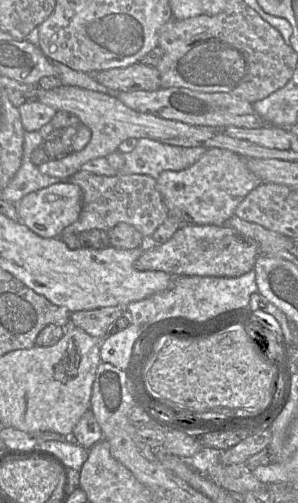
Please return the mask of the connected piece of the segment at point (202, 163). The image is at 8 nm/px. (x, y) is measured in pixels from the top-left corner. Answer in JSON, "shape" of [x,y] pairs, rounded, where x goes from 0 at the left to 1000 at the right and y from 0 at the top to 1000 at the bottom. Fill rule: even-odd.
{"shape":[[[701,294],[648,328],[607,340],[547,340],[523,354],[527,376],[564,416],[567,427],[604,437],[611,445],[755,447],[789,427],[795,410],[876,364],[876,356],[836,338],[826,316],[772,298]]]}

